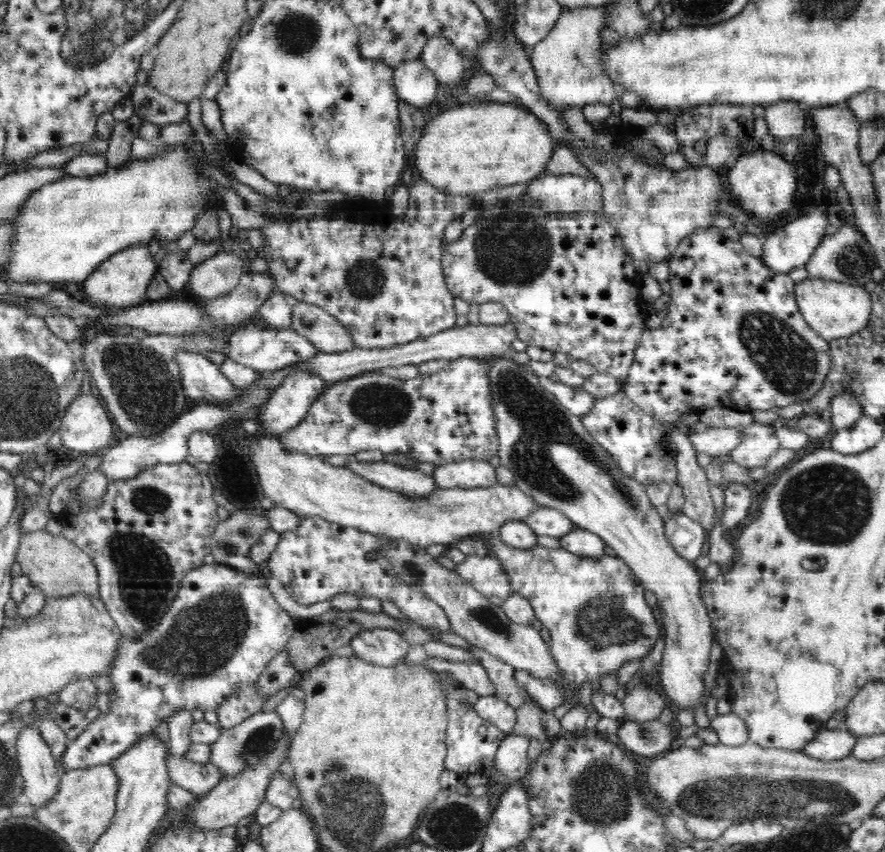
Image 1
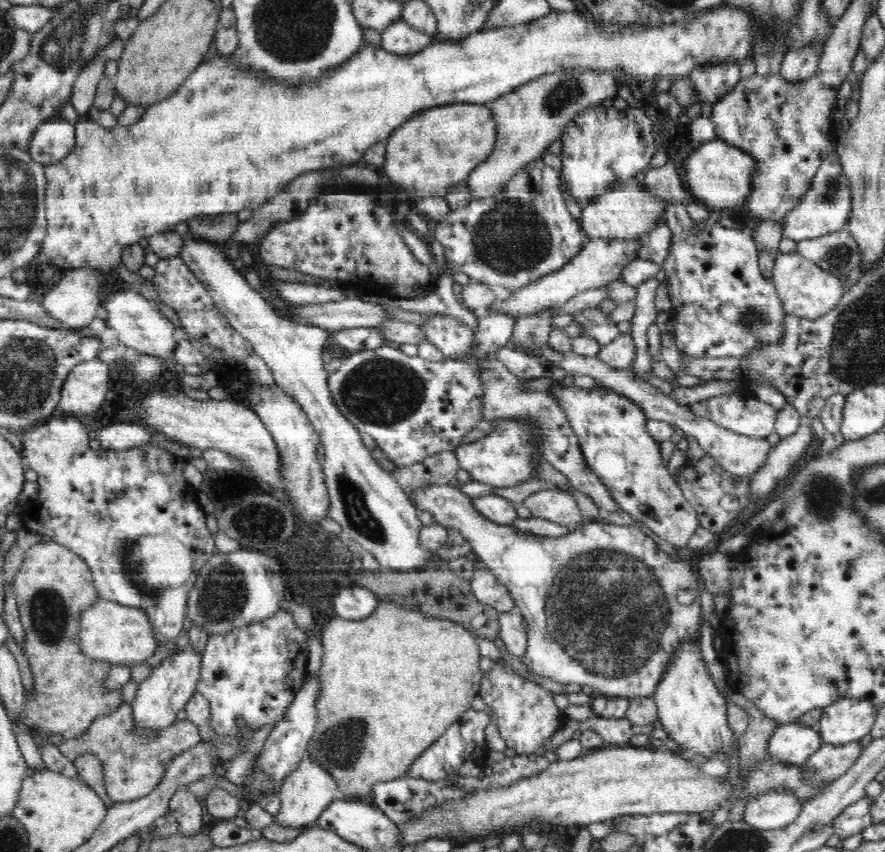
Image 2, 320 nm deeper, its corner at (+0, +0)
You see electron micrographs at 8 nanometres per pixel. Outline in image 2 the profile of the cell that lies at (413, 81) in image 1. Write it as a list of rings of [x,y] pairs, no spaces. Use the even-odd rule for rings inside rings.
[[[404,19],[394,21],[381,32],[381,47],[398,57],[416,56],[433,42],[433,37],[410,26]]]

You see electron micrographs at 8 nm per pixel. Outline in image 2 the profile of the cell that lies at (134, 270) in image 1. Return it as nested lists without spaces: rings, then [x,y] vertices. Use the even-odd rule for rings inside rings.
[[[84,268],[65,271],[60,281],[44,293],[42,300],[40,300],[41,305],[49,311],[49,315],[52,318],[56,318],[58,322],[61,322],[63,328],[87,327],[94,320],[94,316],[96,316],[96,308],[100,304],[100,292],[98,292],[98,288],[102,286],[102,282],[104,282],[104,276],[98,274],[98,272],[94,272],[92,269]]]

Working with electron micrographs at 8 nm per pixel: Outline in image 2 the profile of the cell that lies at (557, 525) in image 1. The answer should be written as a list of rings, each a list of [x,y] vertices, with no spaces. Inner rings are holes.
[[[546,489],[532,493],[523,505],[532,517],[543,518],[562,526],[578,525],[583,518],[574,496],[560,489]]]

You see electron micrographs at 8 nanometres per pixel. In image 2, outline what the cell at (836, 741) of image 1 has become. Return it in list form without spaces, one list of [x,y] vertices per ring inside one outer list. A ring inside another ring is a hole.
[[[794,722],[779,724],[768,743],[767,753],[774,762],[803,764],[822,748],[822,736],[814,728]]]

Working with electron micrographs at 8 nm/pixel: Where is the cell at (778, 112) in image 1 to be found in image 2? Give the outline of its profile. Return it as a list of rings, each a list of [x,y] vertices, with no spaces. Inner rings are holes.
[[[810,45],[809,48],[794,49],[785,54],[780,75],[788,83],[797,83],[810,78],[819,67],[822,45]]]

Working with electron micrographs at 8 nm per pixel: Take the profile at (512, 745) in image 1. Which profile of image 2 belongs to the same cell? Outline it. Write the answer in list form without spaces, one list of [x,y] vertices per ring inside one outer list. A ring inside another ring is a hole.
[[[502,664],[494,665],[492,671],[484,675],[478,695],[486,706],[493,708],[493,720],[500,731],[500,737],[517,754],[537,753],[540,750],[538,747],[558,733],[565,724],[566,717],[557,707],[552,691],[529,682]]]

